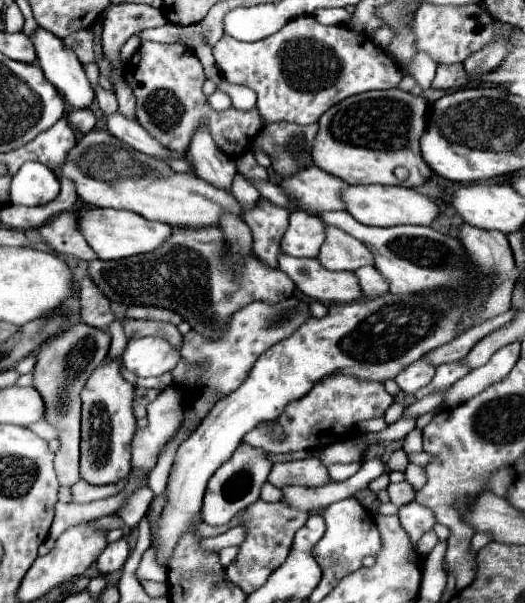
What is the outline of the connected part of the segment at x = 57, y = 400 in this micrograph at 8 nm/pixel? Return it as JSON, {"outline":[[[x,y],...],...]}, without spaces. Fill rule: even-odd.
{"outline":[[[83,323],[73,325],[63,335],[49,339],[41,353],[37,355],[37,363],[33,369],[33,387],[39,391],[45,403],[43,419],[57,429],[59,451],[55,453],[55,473],[61,485],[71,487],[79,481],[79,423],[81,423],[81,391],[89,379],[89,375],[103,363],[109,351],[111,337],[107,331],[99,331],[95,327],[87,327]]]}

